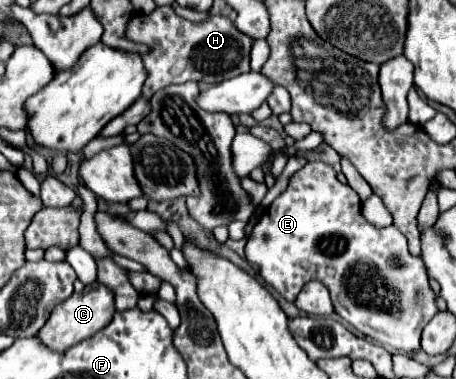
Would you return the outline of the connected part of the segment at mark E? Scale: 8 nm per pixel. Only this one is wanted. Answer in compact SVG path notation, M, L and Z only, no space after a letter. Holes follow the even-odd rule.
M321 161L308 162L306 166L300 168L288 182L288 188L272 202L272 206L262 214L262 218L258 220L258 224L254 226L250 238L248 238L248 244L246 244L246 260L256 264L260 268L260 276L278 292L282 294L286 300L294 302L296 296L300 294L302 286L310 280L318 280L322 282L328 290L330 290L330 296L332 296L332 304L334 304L334 310L338 316L342 316L348 324L352 324L360 334L384 344L384 346L392 346L392 348L398 348L398 350L404 350L404 352L416 352L420 348L420 334L422 334L422 328L438 314L438 306L436 306L436 294L434 290L430 288L428 284L428 272L426 272L426 266L422 262L420 256L412 256L408 252L408 242L404 238L402 232L398 232L394 226L388 226L388 228L376 228L372 226L362 214L360 214L360 200L358 200L358 194L348 186L348 184L340 184L338 178L336 178L336 172L334 168L330 168L328 164ZM328 268L334 268L334 274L330 276L328 274Z

